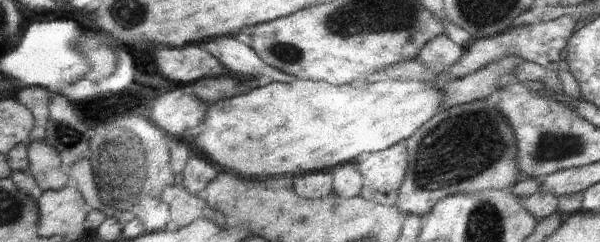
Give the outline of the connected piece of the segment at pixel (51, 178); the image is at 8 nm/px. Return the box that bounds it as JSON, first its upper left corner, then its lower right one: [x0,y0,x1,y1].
[26,139,68,191]

